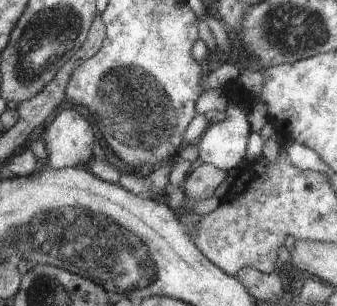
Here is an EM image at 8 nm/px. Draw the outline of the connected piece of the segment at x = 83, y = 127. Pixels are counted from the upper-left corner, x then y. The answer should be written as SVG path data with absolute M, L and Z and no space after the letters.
M64 105L44 127L41 139L48 154L47 166L55 169L84 167L91 160L97 138L89 122L75 109Z

